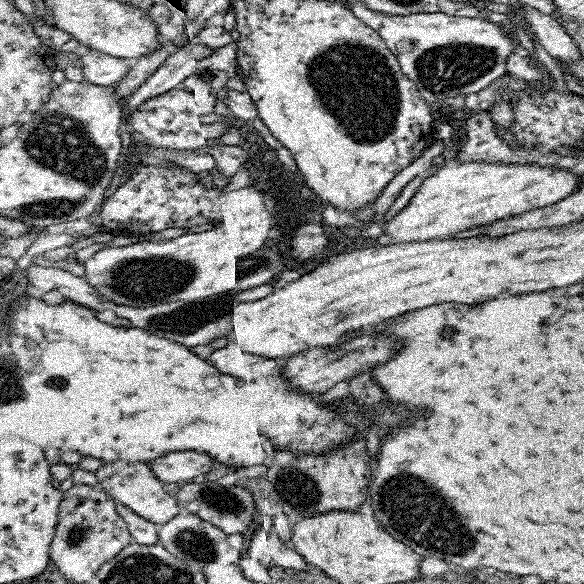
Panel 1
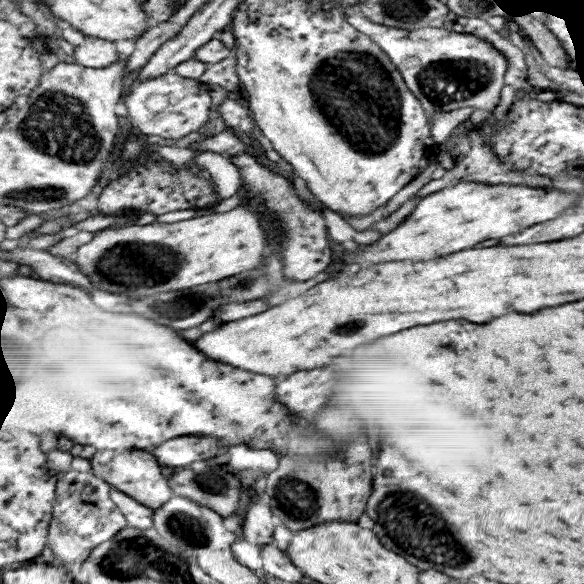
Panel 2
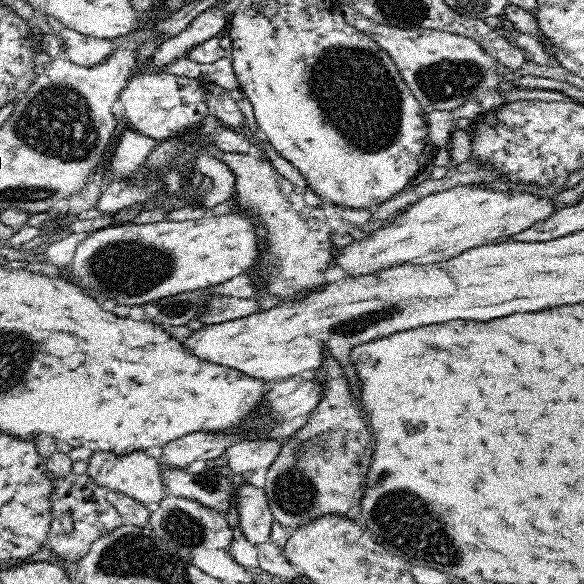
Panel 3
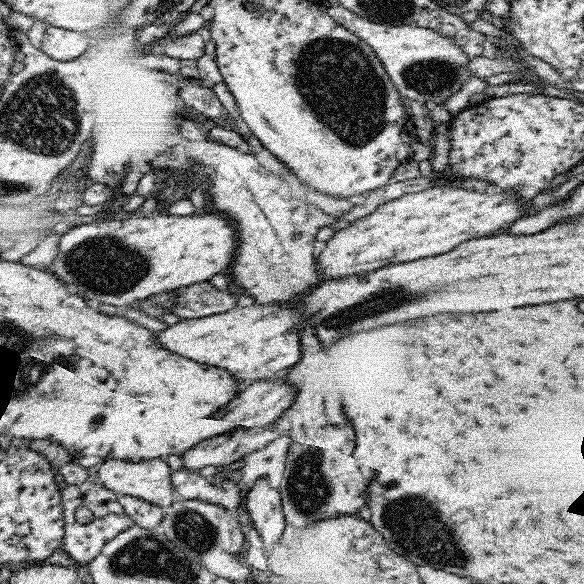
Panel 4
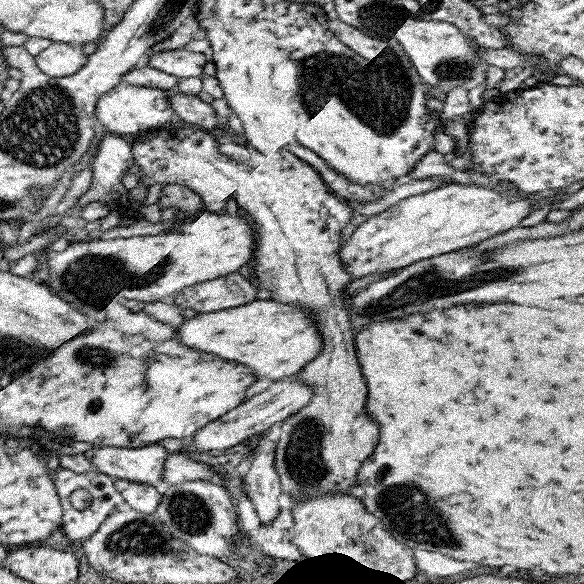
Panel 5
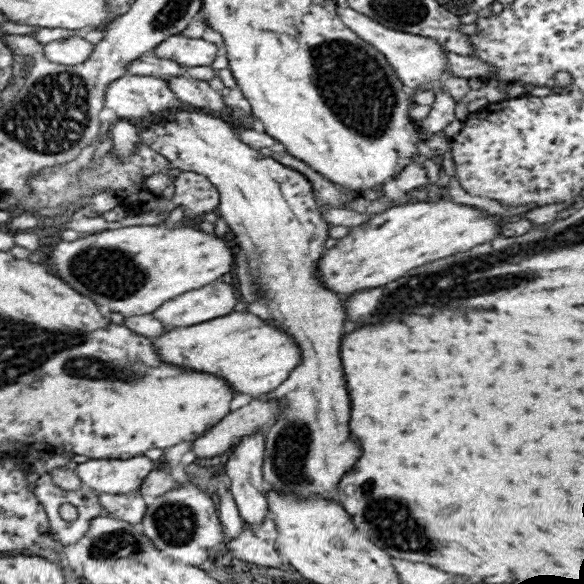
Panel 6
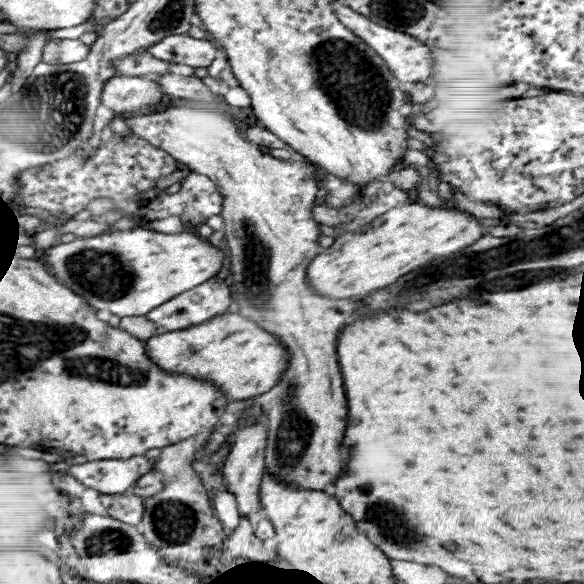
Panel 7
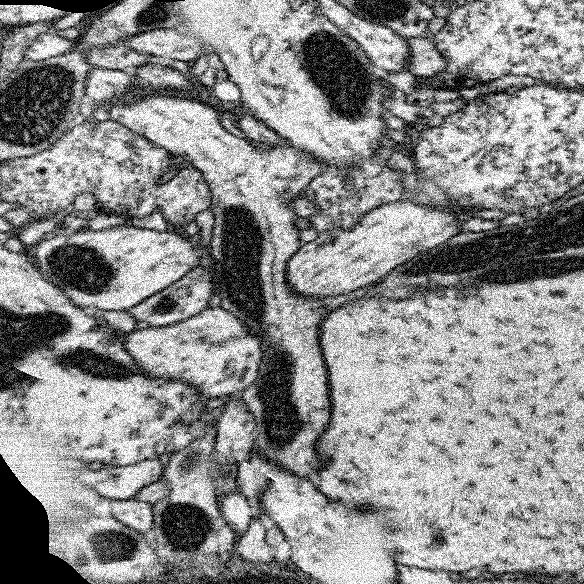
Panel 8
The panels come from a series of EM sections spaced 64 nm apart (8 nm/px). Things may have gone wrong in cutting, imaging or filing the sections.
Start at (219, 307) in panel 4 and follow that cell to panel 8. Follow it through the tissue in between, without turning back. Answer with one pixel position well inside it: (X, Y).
(189, 296)

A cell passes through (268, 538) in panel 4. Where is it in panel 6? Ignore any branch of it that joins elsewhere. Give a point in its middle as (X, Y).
(243, 469)

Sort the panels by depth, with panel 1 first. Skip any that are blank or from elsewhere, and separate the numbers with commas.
1, 2, 3, 4, 5, 6, 7, 8

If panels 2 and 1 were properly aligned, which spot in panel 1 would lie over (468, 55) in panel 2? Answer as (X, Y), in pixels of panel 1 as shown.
(465, 40)

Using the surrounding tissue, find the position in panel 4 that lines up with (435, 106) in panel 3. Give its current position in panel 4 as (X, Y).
(420, 102)

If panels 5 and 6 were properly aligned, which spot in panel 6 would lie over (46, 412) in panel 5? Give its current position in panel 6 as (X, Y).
(33, 423)

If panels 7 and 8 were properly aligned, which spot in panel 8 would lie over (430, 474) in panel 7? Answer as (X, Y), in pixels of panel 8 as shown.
(417, 468)

